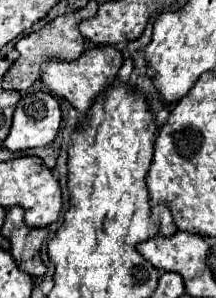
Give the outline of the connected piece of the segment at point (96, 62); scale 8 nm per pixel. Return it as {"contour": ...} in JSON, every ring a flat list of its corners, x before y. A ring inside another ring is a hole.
{"contour":[[112,45,94,47,80,55,80,59,74,61,62,61,62,59,48,59,42,67,42,83,50,89,52,95,66,99,72,103,80,113,86,113,88,107,94,103,94,99,116,79,116,73,122,65,122,53,114,49]]}

